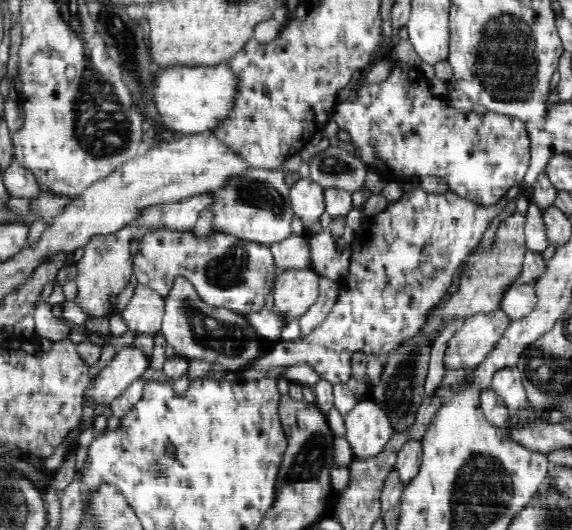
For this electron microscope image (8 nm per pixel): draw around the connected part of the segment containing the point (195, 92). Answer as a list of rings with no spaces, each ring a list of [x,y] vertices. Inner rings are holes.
[[[228,63],[218,65],[168,65],[160,71],[152,85],[152,100],[155,101],[164,127],[178,130],[178,133],[204,133],[220,125],[232,109],[235,94],[235,75]]]

